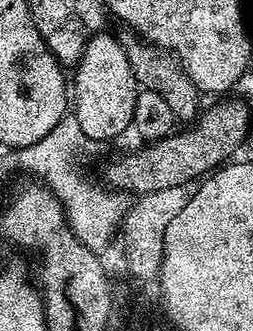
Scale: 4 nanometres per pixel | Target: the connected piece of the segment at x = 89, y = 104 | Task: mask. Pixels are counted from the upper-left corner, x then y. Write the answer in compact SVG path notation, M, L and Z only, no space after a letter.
M92 32L83 45L83 54L73 73L73 114L81 125L81 131L89 140L98 143L126 134L131 127L139 89L118 36L115 33Z

